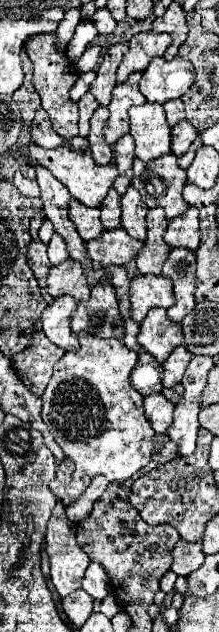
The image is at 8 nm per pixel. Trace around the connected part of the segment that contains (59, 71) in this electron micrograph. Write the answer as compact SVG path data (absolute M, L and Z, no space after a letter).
M36 34L32 36L28 42L26 42L26 50L28 50L28 56L34 64L34 74L32 74L32 84L34 88L38 90L40 98L42 98L42 108L46 110L50 120L52 120L52 126L54 130L64 138L64 140L70 140L74 136L78 136L78 106L70 102L70 88L74 86L74 80L76 80L76 74L68 74L68 70L72 70L70 62L56 50L56 44L54 44L54 34Z

